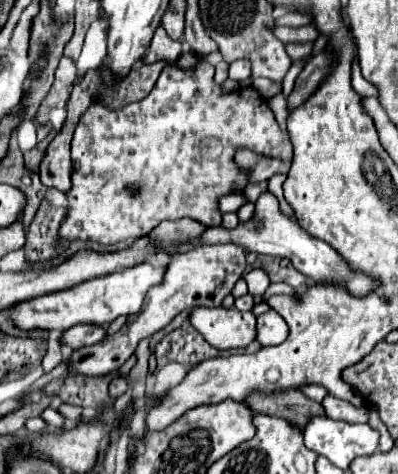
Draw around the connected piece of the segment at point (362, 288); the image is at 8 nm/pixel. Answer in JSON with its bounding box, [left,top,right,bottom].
[188,191,374,297]

